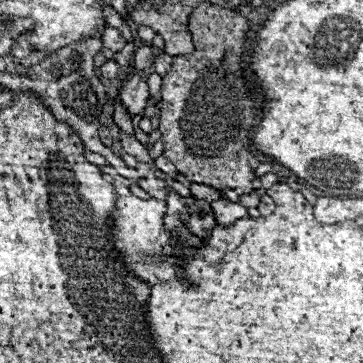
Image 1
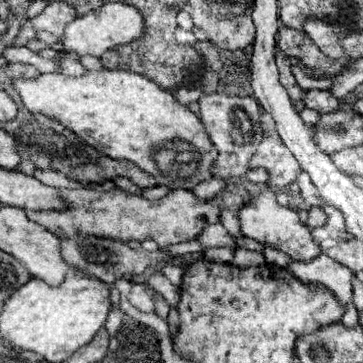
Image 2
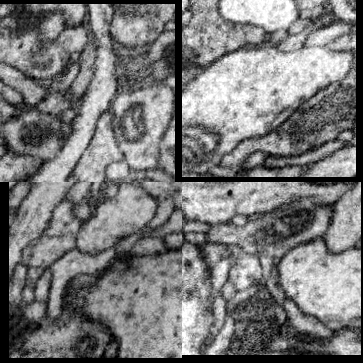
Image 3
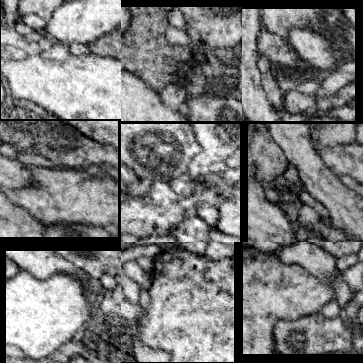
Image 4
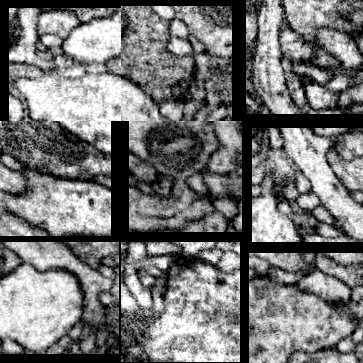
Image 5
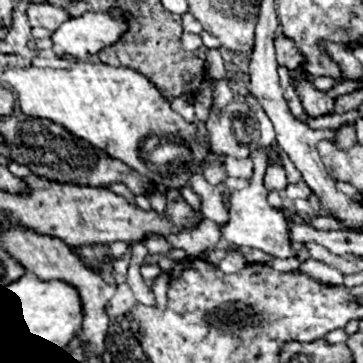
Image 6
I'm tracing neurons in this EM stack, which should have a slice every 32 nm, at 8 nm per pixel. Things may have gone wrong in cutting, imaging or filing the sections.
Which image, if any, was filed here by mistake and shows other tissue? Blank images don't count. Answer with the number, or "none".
1

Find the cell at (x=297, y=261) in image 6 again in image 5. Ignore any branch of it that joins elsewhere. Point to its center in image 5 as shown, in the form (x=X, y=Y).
(x=280, y=276)

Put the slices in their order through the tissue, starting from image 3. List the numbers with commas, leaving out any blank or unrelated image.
3, 2, 4, 5, 6

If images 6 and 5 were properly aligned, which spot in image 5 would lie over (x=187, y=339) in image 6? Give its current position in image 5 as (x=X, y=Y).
(x=184, y=338)

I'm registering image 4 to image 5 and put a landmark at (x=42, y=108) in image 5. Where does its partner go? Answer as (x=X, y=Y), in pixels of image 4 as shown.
(x=24, y=89)

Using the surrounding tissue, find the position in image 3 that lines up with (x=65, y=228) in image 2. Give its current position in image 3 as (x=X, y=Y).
(x=320, y=198)

